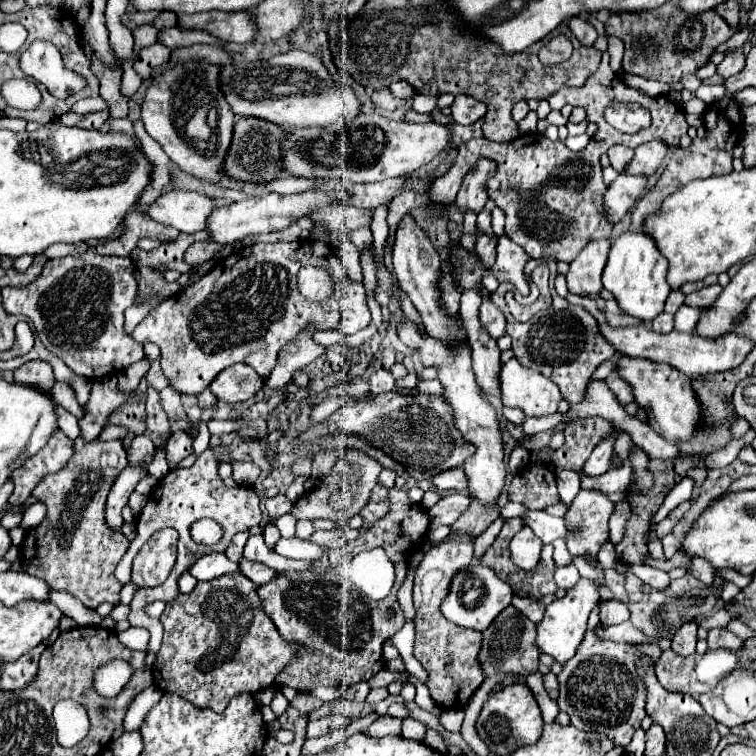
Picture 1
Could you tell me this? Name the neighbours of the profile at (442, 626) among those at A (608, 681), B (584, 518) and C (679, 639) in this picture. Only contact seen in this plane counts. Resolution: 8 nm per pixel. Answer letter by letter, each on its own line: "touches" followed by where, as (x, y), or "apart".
A: apart
B: apart
C: apart

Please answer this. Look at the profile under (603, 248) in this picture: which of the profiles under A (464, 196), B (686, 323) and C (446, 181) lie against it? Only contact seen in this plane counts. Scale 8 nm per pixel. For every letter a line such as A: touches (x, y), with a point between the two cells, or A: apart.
A: apart
B: apart
C: touches (584, 247)

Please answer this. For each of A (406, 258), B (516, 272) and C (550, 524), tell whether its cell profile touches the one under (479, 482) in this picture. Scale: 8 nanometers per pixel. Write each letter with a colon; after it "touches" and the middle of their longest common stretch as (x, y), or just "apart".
A: touches (440, 339)
B: apart
C: apart

